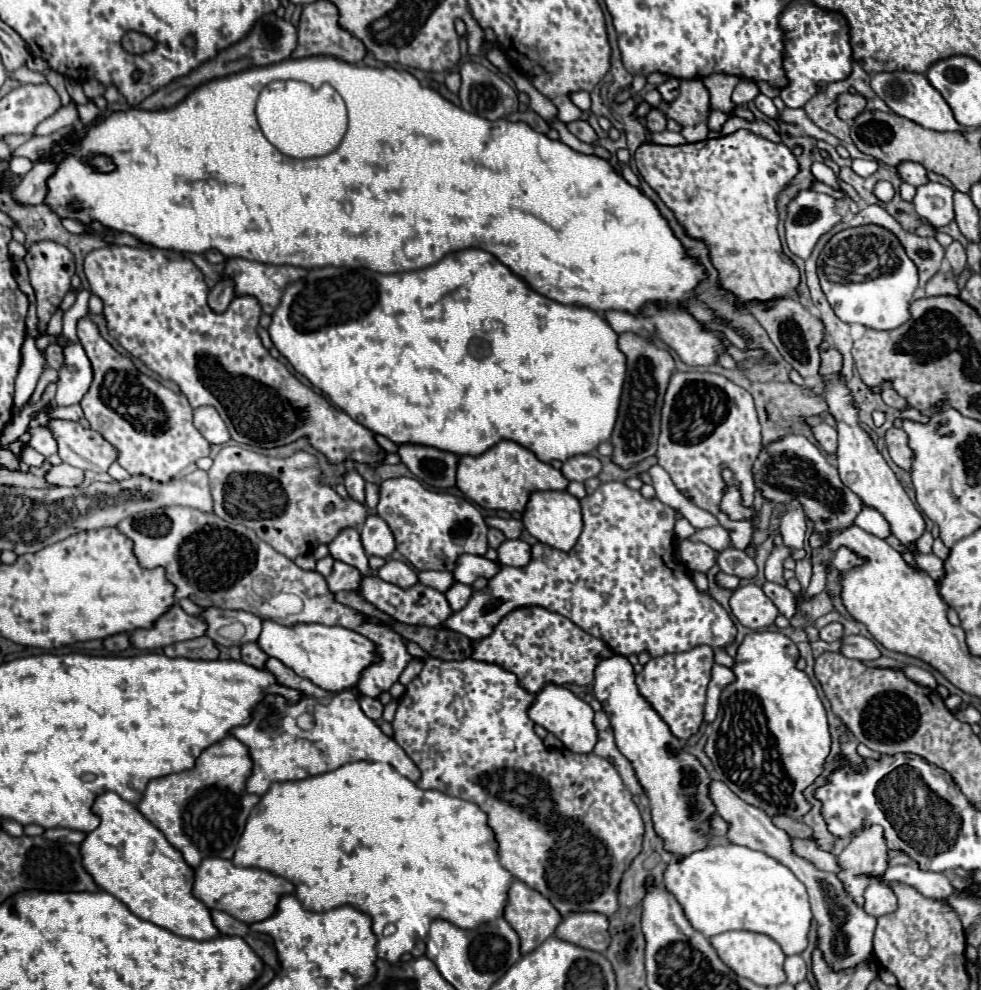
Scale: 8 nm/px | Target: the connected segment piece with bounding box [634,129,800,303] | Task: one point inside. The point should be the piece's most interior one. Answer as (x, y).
(723, 190)

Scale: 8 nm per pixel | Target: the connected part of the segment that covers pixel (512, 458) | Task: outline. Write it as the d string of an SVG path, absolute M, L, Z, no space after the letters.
M500 441L498 445L490 447L486 453L478 457L462 455L458 457L458 483L456 487L476 505L490 509L490 511L524 511L528 497L534 489L546 491L546 489L558 489L564 491L568 481L562 477L560 471L550 467L548 463L542 463L536 459L536 455L514 443L514 441Z

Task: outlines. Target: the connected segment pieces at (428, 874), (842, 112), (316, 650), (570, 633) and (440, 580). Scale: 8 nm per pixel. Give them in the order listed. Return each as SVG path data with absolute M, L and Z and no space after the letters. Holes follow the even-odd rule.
M352 761L352 763L346 763L338 769L334 769L334 771L328 771L322 775L312 775L312 777L306 777L300 781L272 783L272 787L260 799L260 803L252 809L252 813L246 821L244 833L240 835L232 863L236 867L258 867L258 869L264 869L264 871L270 871L274 875L288 879L290 883L294 883L296 897L302 903L302 907L306 907L306 911L322 913L322 911L328 911L328 909L334 909L340 905L352 905L354 909L370 915L372 931L378 937L378 945L376 945L378 957L386 959L388 963L396 963L404 953L410 953L414 943L428 935L428 927L434 919L446 919L446 921L458 925L460 929L474 929L480 923L486 923L490 919L500 917L504 911L504 903L508 899L508 887L514 879L498 863L494 833L486 823L486 813L482 813L476 803L470 803L470 801L464 801L458 797L450 797L442 791L424 791L416 783L412 783L410 779L406 779L404 775L394 771L394 767L390 767L388 763L370 763L370 761ZM390 923L396 927L396 933L384 937L382 931Z
M842 93L838 95L836 99L838 103L838 109L836 109L836 115L842 119L842 121L852 121L856 115L860 115L866 107L866 99L858 93Z
M266 619L262 621L262 633L256 643L268 657L282 661L296 675L306 677L318 687L332 693L356 687L362 669L378 661L374 643L370 639L346 627L328 627L320 623L300 623L300 625L286 627Z
M524 607L516 609L516 617L504 617L492 635L474 643L472 659L500 665L518 677L522 689L538 693L546 683L590 685L594 681L596 663L600 657L610 655L612 651L602 639L588 635L570 619L544 607Z
M420 571L418 579L422 585L428 585L442 593L446 593L450 589L450 585L454 583L454 577L450 571Z

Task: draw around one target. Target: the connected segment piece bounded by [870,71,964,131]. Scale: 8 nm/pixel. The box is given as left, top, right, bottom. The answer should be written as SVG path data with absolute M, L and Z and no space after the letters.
M894 71L894 73L876 73L870 81L874 93L896 113L918 125L934 131L962 131L964 127L954 119L952 109L944 101L944 97L930 85L926 75L910 73L910 71Z

